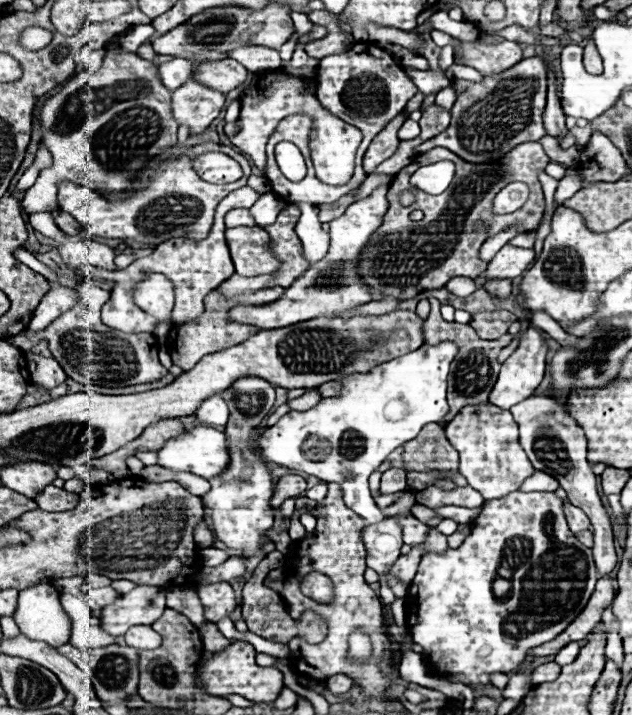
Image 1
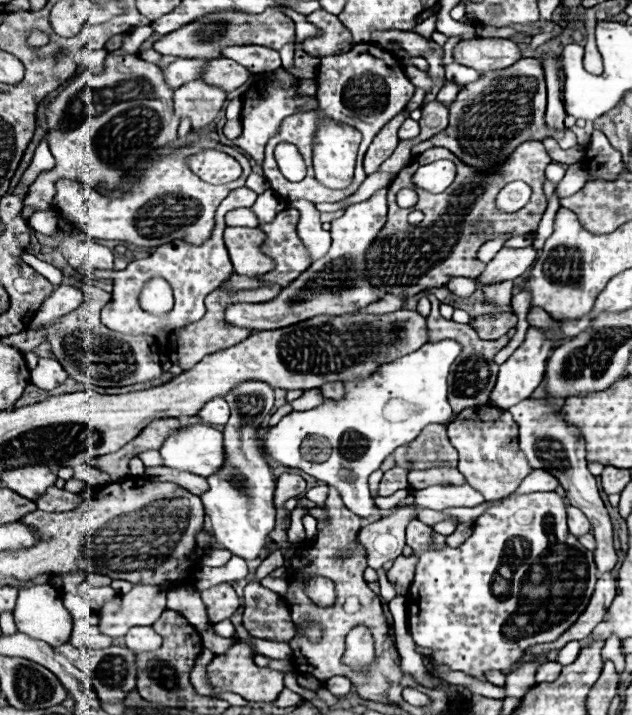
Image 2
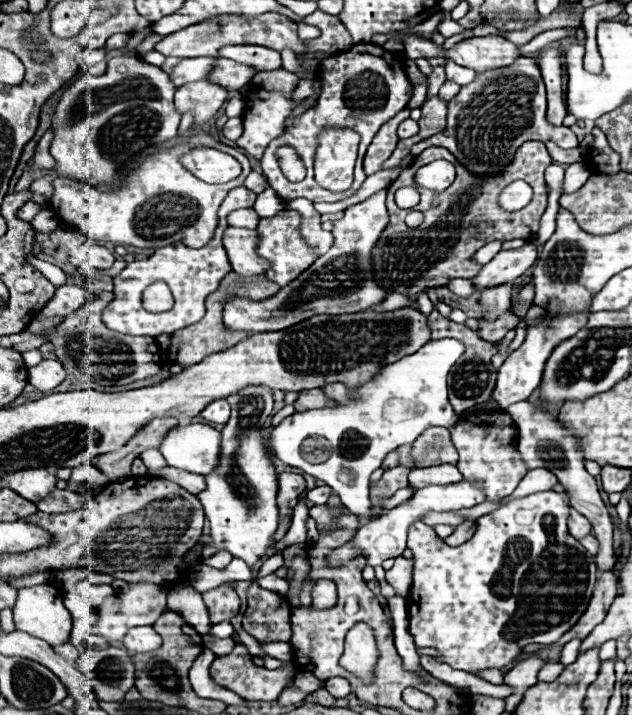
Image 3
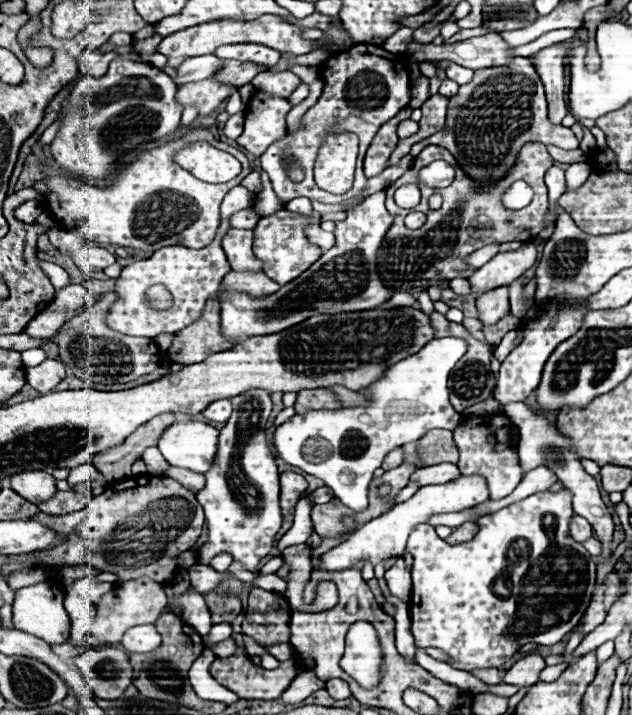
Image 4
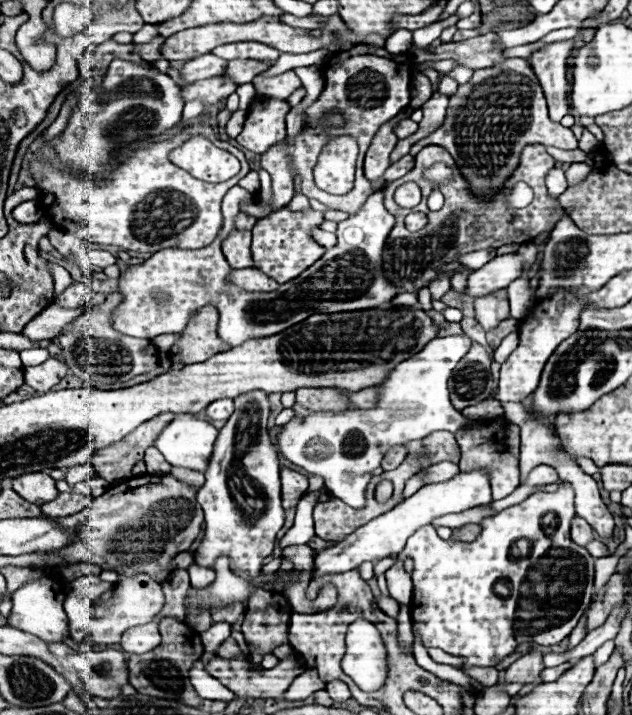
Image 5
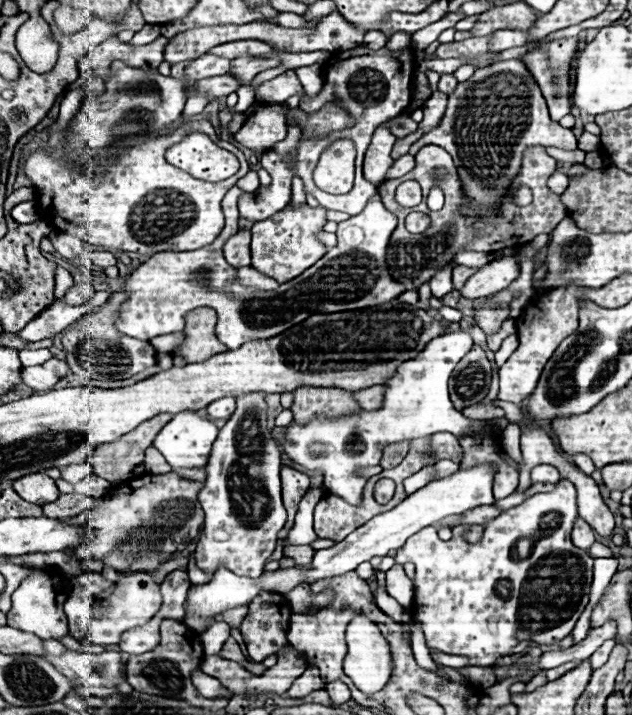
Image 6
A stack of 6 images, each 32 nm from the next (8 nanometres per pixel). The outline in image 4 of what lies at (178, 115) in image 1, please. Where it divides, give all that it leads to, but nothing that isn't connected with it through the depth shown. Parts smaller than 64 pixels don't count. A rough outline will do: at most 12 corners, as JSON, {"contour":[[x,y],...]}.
{"contour":[[214,78],[180,86],[182,108],[196,106],[208,118],[234,88]]}

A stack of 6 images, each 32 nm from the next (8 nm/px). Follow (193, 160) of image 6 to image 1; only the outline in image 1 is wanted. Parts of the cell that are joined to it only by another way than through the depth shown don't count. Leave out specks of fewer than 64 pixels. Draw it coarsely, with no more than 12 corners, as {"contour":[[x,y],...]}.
{"contour":[[220,152],[194,160],[200,178],[230,184],[242,176],[236,160]]}

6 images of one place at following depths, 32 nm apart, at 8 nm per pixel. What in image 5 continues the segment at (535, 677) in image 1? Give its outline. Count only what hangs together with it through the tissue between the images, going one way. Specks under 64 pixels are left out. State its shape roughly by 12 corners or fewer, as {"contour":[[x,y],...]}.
{"contour":[[566,662],[556,668],[544,668],[542,680],[554,682],[560,678],[568,668],[572,662]]}

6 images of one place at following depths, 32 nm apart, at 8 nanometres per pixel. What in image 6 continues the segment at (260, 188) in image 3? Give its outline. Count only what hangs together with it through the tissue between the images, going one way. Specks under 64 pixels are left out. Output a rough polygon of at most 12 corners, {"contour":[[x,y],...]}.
{"contour":[[250,170],[238,180],[244,192],[254,192],[260,188],[258,174]]}

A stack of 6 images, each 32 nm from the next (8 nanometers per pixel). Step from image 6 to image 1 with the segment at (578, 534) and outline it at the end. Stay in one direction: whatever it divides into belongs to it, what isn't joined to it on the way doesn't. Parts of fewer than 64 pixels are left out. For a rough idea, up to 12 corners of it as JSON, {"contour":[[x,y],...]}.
{"contour":[[564,502],[564,516],[574,534],[590,528],[586,514]]}

